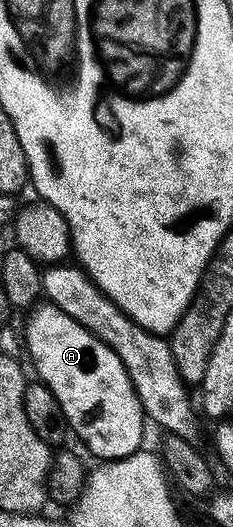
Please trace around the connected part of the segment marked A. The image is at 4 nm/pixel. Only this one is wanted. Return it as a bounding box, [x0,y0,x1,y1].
[22,302,146,462]

